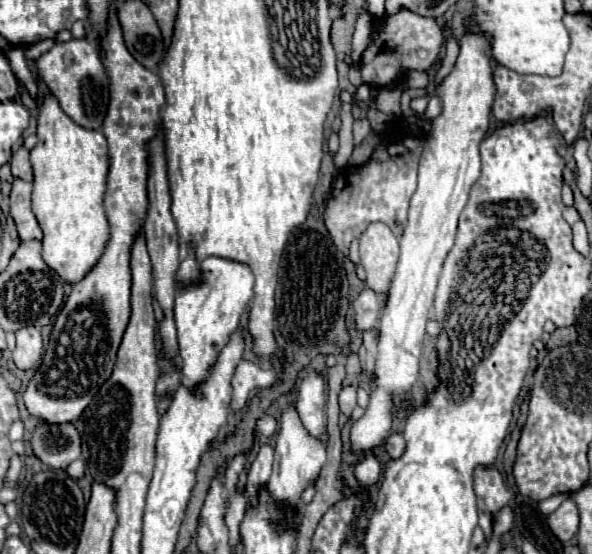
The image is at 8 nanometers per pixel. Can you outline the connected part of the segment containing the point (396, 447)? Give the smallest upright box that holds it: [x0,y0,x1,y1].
[385,432,405,458]

